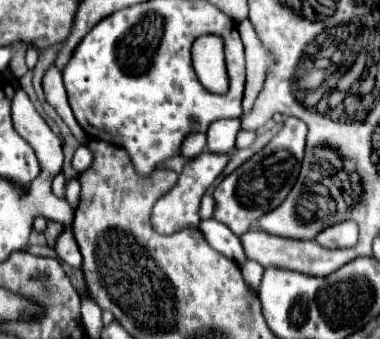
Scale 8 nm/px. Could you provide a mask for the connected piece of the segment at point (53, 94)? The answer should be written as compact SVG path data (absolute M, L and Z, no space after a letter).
M51 67L45 77L43 77L43 91L45 91L45 97L47 101L55 107L55 111L59 113L59 117L69 125L71 133L81 141L81 143L87 143L87 137L83 133L83 129L79 127L79 123L75 121L75 115L69 107L69 101L67 101L67 91L65 91L65 85L63 85L63 77L61 73L57 71L57 67Z

